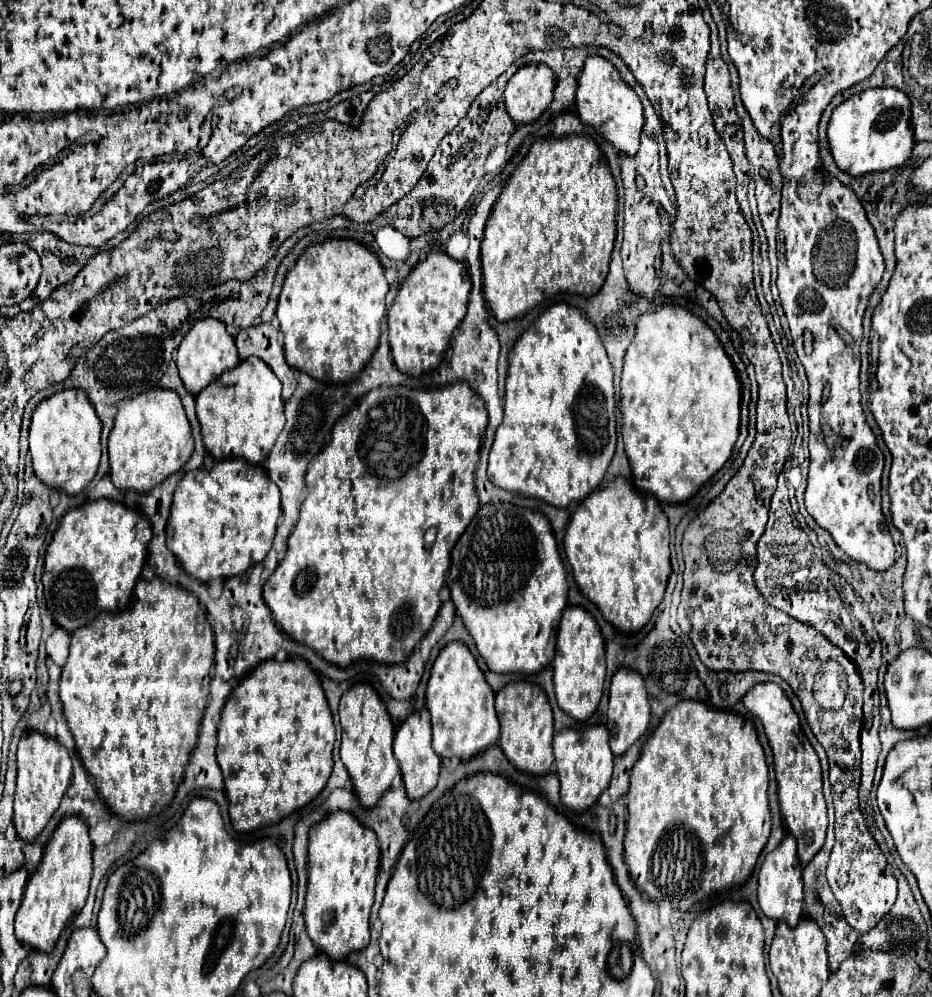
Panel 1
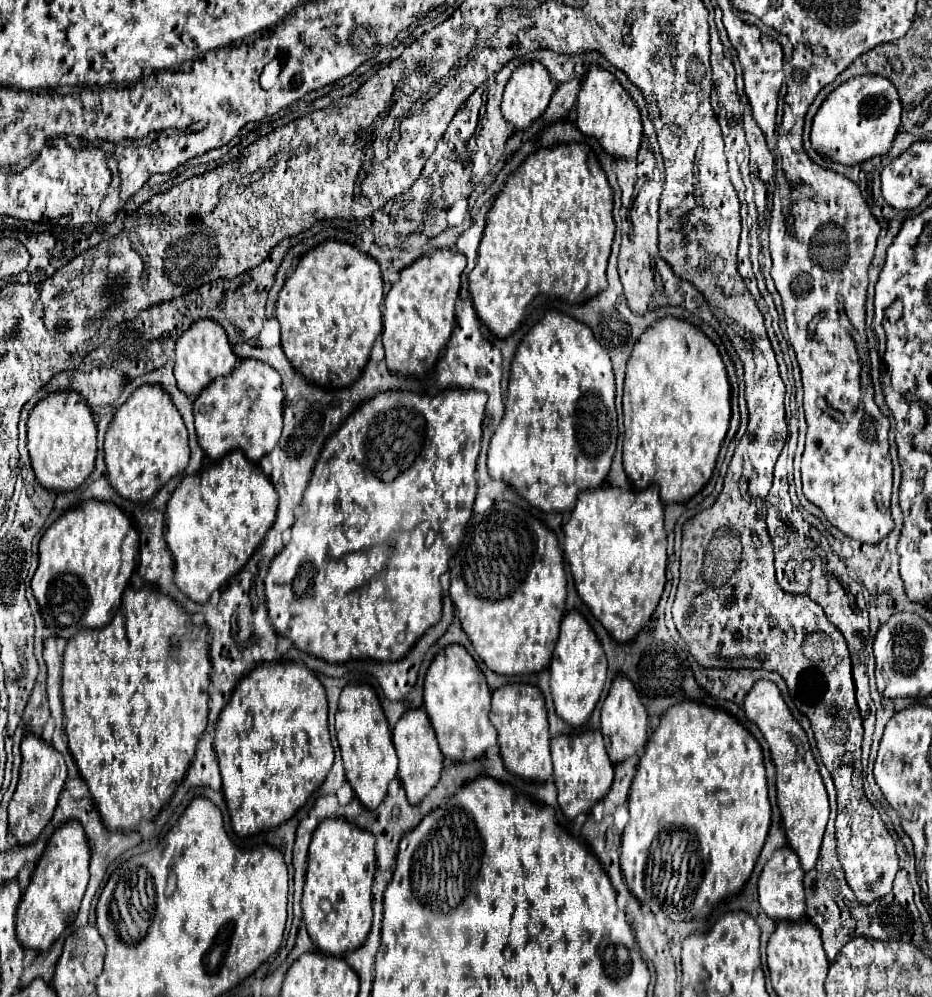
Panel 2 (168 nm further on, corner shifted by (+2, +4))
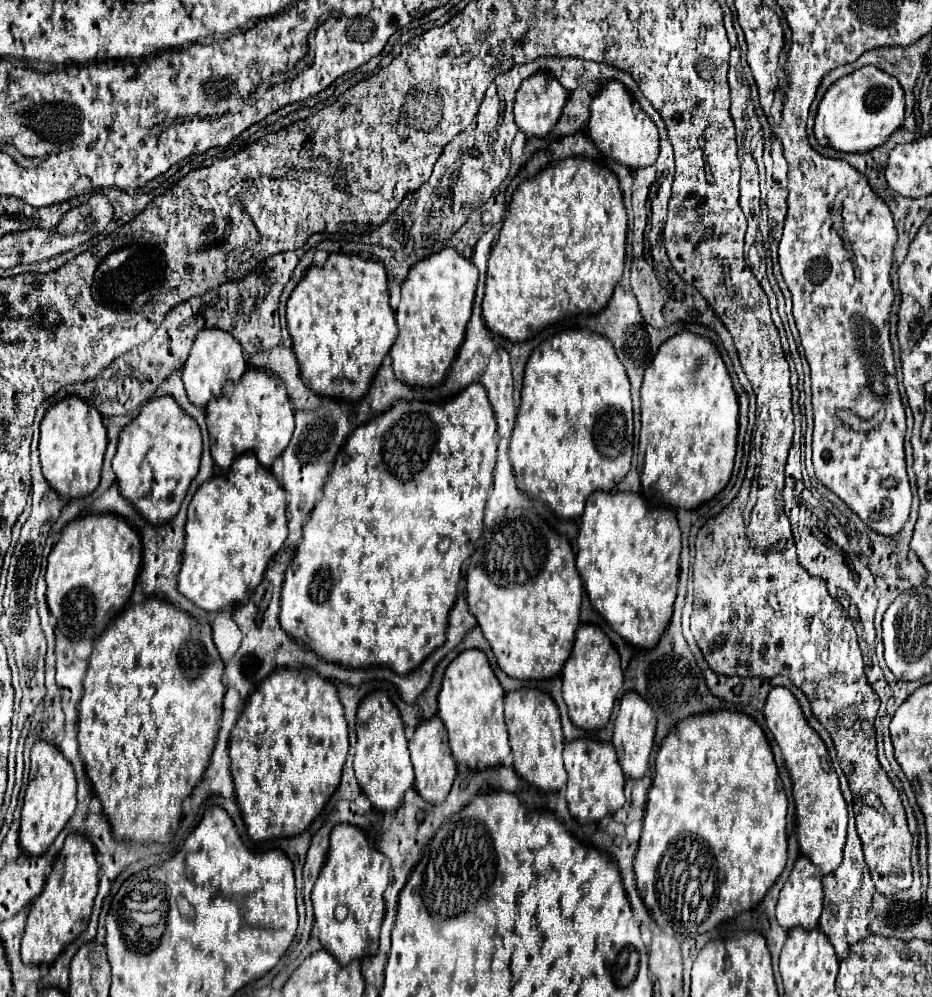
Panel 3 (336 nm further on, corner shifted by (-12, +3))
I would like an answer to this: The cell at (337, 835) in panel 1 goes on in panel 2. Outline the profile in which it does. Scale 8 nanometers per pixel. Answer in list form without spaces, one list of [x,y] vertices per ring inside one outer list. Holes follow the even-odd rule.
[[[342,817],[324,819],[310,843],[302,913],[312,943],[326,955],[344,955],[362,947],[372,925],[372,883],[376,873],[374,837]]]

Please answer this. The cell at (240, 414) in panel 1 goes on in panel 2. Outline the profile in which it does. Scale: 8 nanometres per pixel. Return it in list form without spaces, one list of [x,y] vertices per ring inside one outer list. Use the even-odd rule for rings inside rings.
[[[254,359],[240,361],[240,365],[226,377],[212,381],[200,397],[194,401],[194,419],[198,443],[210,459],[222,459],[222,455],[240,449],[246,459],[258,463],[268,455],[282,433],[282,379],[268,365]]]

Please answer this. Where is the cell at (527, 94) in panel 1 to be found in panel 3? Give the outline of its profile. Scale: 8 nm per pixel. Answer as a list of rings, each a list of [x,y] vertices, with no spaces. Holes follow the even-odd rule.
[[[536,72],[516,92],[514,116],[526,136],[542,138],[558,122],[568,92],[550,72]]]

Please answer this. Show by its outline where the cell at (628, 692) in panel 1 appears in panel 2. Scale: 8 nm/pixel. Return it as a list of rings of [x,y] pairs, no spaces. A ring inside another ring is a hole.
[[[616,675],[610,693],[604,701],[602,707],[602,735],[604,735],[604,743],[606,743],[606,751],[612,763],[620,763],[622,759],[628,759],[632,755],[636,755],[638,749],[642,749],[646,745],[648,739],[648,713],[634,689],[634,685],[630,683],[630,679],[626,679],[624,675]]]

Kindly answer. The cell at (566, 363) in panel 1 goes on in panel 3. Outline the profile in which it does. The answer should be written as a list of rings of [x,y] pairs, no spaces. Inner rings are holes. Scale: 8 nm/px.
[[[588,328],[566,330],[544,340],[532,352],[508,454],[518,488],[530,498],[546,502],[564,520],[578,520],[592,492],[610,492],[622,482],[632,460],[632,400],[628,376],[608,338]]]

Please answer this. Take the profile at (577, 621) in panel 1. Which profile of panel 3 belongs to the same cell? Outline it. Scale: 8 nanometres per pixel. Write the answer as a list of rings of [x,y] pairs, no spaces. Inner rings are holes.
[[[580,624],[570,658],[562,668],[562,696],[570,720],[582,730],[602,730],[612,714],[614,700],[622,688],[620,656],[610,638],[594,624]]]

